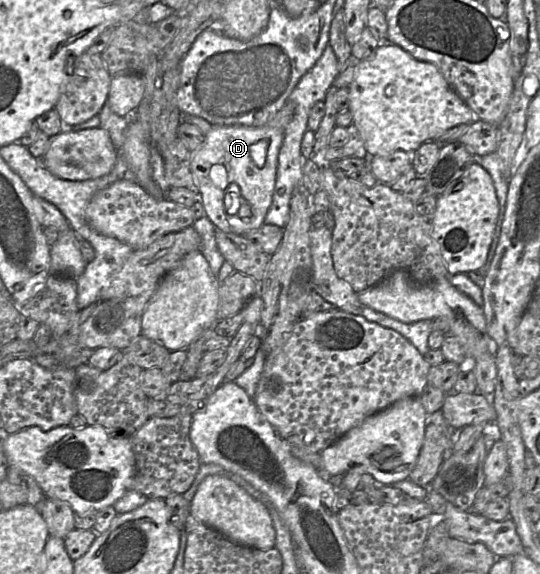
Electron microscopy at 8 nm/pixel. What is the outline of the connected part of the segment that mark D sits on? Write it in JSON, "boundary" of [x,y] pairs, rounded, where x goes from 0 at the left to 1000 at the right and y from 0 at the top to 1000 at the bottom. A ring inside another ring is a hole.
{"boundary":[[[530,174],[526,185],[489,220],[402,218],[378,235],[374,253],[354,265],[352,296],[369,324],[367,347],[374,352],[380,376],[400,399],[452,409],[478,399],[489,389],[504,355],[513,308],[515,270],[524,247],[526,226],[541,209],[546,181]],[[419,340],[446,341],[463,359],[465,376],[446,380],[419,369]]]}

